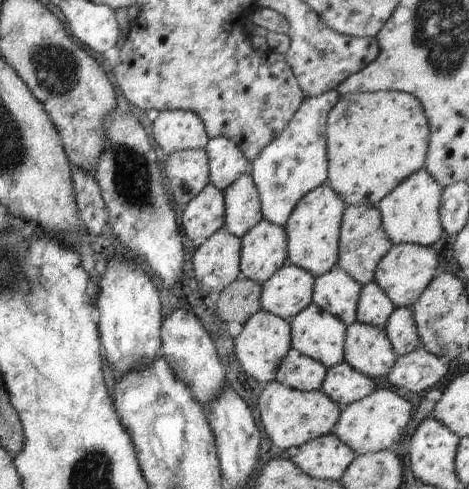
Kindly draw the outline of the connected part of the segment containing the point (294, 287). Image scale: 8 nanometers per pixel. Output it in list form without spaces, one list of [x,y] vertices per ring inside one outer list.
[[[283,264],[261,285],[260,309],[291,320],[312,302],[315,278],[310,271]]]

